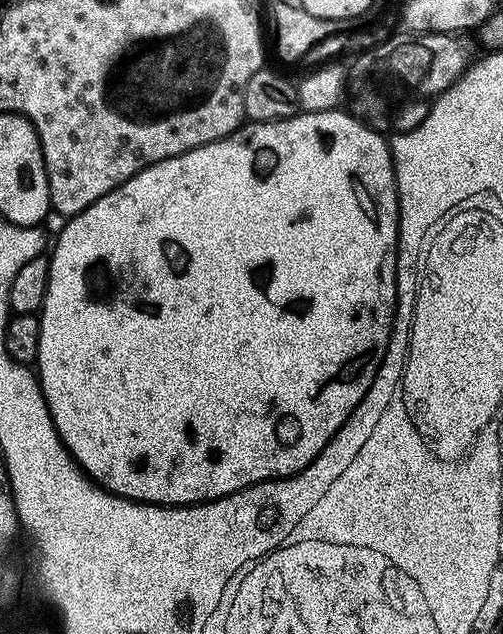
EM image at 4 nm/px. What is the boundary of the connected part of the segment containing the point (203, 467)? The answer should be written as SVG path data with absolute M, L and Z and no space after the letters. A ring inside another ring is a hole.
M342 109L320 113L307 111L291 115L287 119L247 122L223 139L202 144L176 156L169 156L144 168L104 197L100 197L100 201L88 205L88 209L84 209L79 215L69 216L65 223L66 228L59 233L55 243L53 240L52 250L48 255L50 276L38 321L40 349L36 374L44 393L44 401L48 405L50 416L63 445L70 450L78 466L94 482L101 483L113 495L123 495L125 499L134 499L137 503L159 503L162 507L189 507L192 503L211 503L214 499L231 495L245 487L263 483L265 479L286 479L289 475L300 473L320 454L324 445L328 445L330 438L346 424L356 405L360 405L360 401L368 393L380 369L382 359L386 355L390 335L394 331L394 313L400 307L398 300L398 186L394 180L394 156L390 154L389 142L353 114L345 115Z

